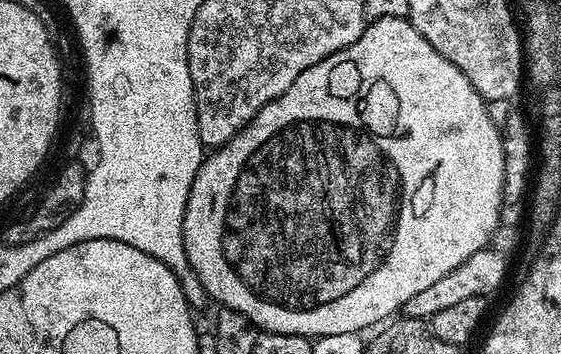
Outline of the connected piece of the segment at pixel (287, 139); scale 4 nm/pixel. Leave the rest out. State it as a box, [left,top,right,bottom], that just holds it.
[184,16,504,338]

